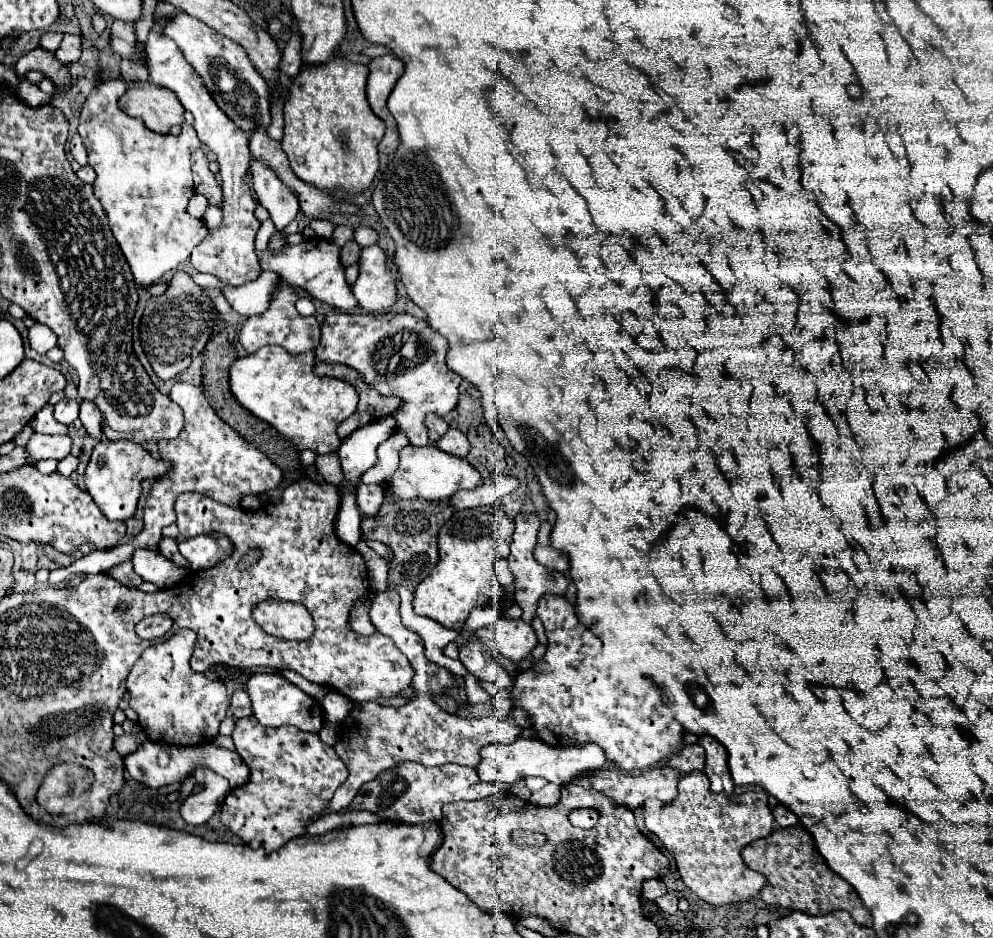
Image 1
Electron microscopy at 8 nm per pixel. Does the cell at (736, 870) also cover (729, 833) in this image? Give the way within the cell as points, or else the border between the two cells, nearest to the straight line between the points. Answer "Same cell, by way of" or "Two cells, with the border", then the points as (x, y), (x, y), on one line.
Same cell, by way of (738, 867), (718, 840)

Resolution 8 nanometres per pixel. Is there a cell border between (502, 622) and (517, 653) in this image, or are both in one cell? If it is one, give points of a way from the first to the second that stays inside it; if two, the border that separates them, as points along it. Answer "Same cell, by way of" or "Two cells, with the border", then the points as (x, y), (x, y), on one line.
Same cell, by way of (512, 633), (519, 651)

